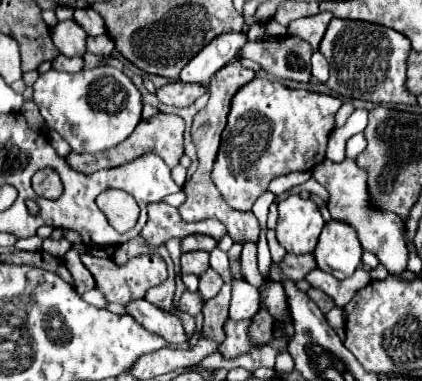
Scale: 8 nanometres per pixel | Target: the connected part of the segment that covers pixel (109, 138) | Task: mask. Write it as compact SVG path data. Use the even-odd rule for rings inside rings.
M112 67L83 69L80 73L64 73L50 69L48 73L42 73L34 83L34 103L38 105L40 115L46 121L46 127L58 131L76 153L98 153L122 143L140 123L140 113L142 113L142 95L138 93L136 85L132 83L130 77Z

